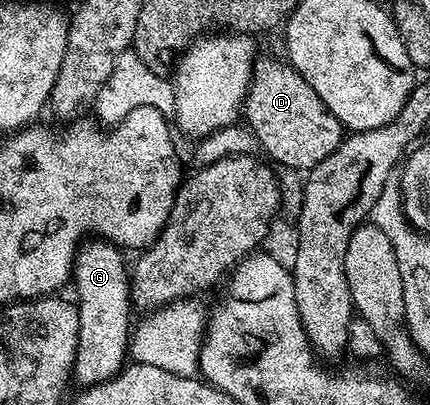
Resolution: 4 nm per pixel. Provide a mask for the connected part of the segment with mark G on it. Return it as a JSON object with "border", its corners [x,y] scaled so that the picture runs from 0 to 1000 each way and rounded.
{"border":[[[212,588],[184,605],[174,627],[170,664],[170,704],[184,728],[184,852],[174,877],[170,911],[172,946],[184,953],[219,953],[260,938],[286,916],[300,889],[300,832],[309,817],[309,790],[295,783],[309,746],[305,741],[305,704],[300,699],[300,652],[286,644],[288,625],[265,602],[251,602],[247,590]]]}

